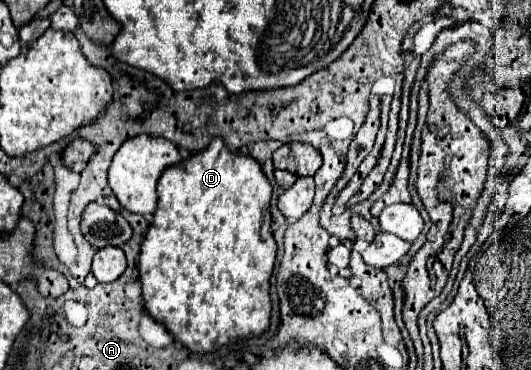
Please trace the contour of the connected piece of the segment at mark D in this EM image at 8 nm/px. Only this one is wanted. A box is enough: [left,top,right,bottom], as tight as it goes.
[137,138,277,354]

